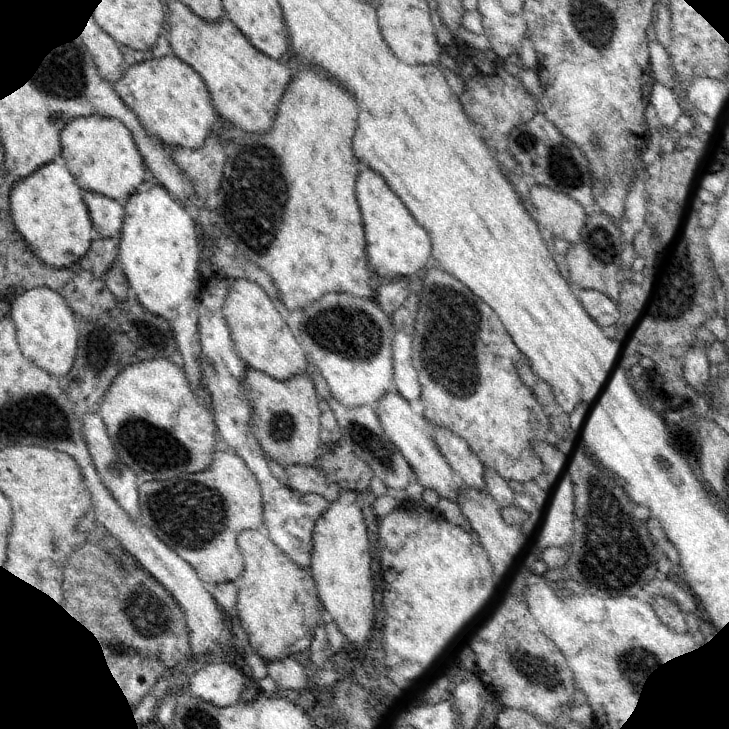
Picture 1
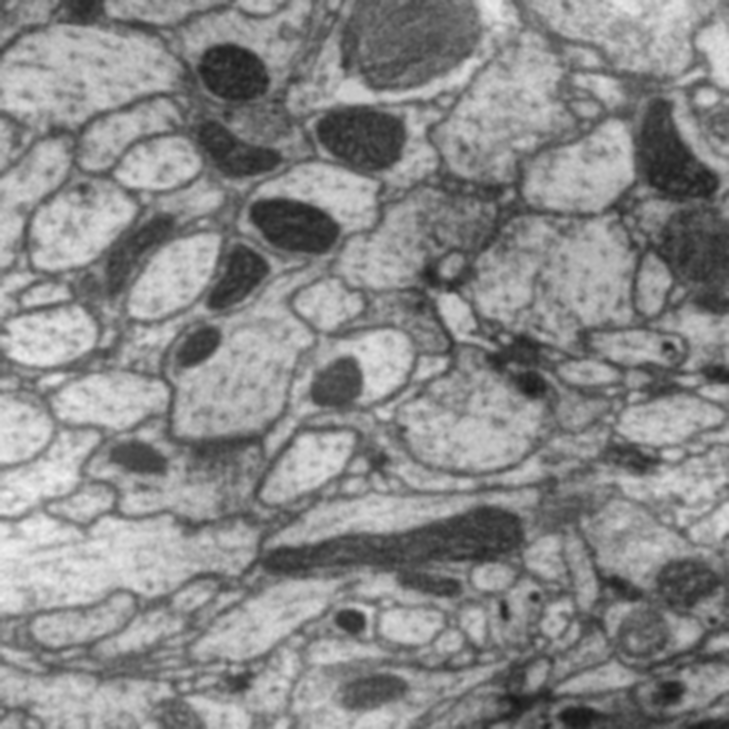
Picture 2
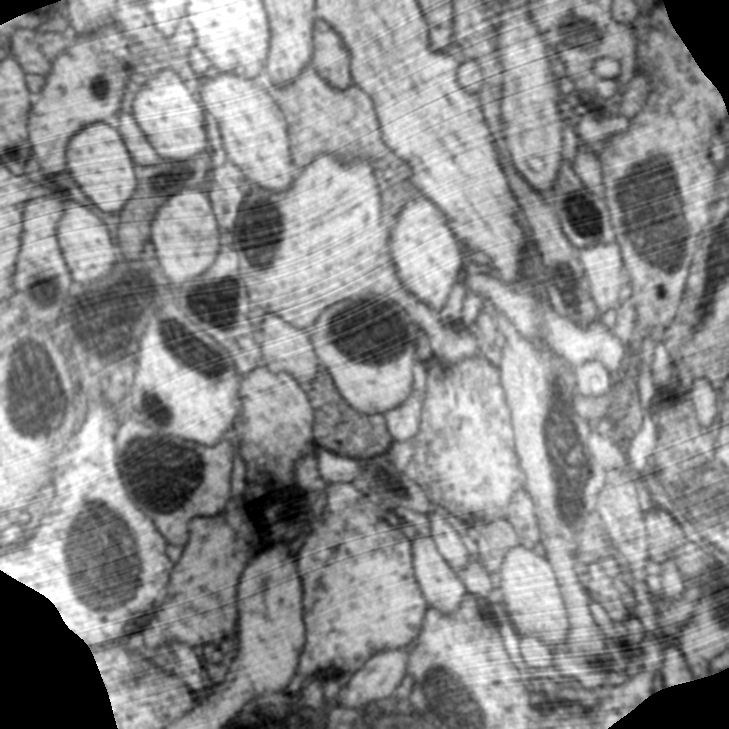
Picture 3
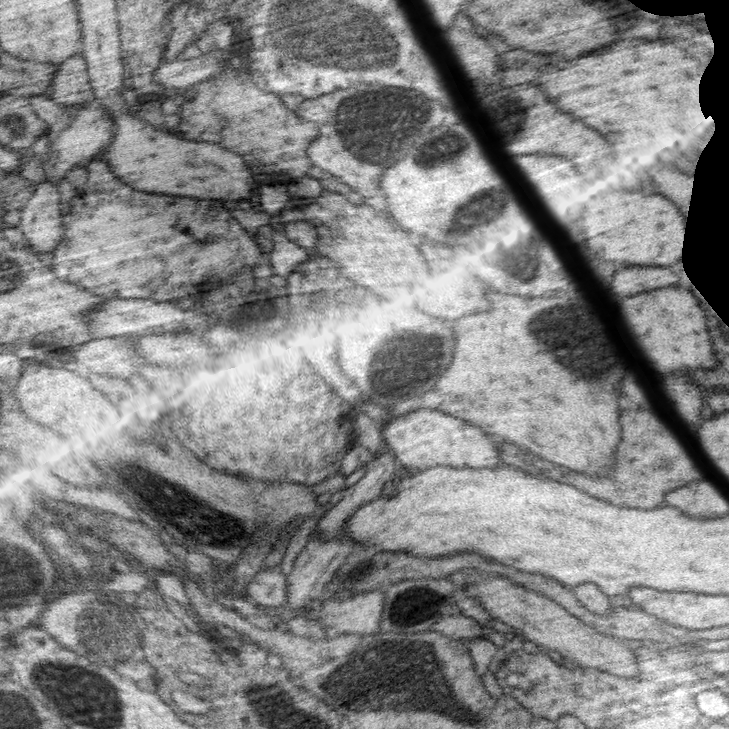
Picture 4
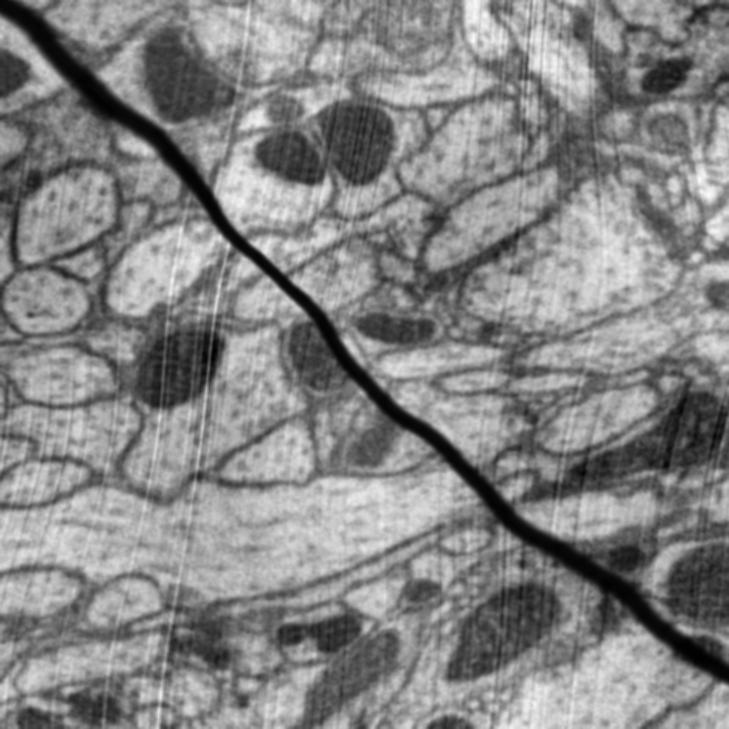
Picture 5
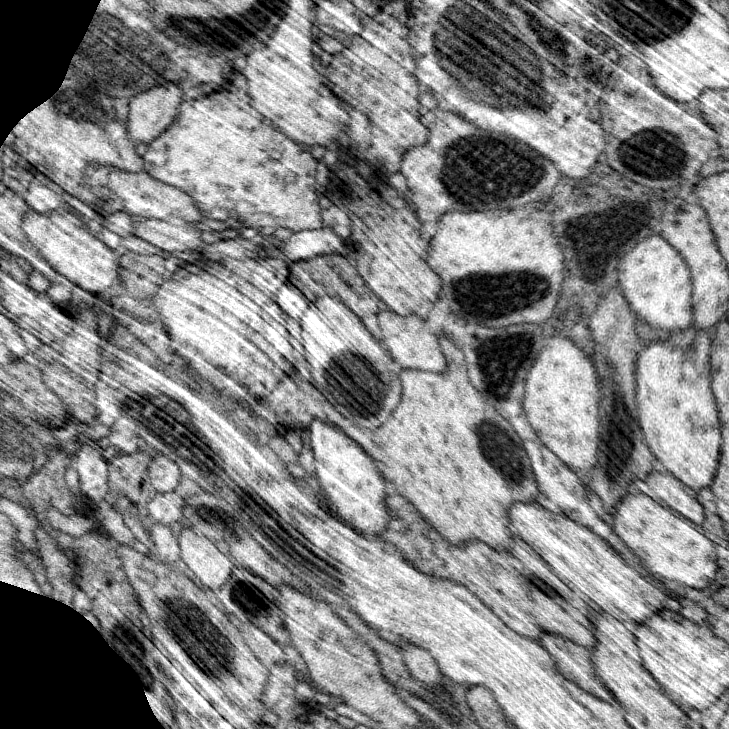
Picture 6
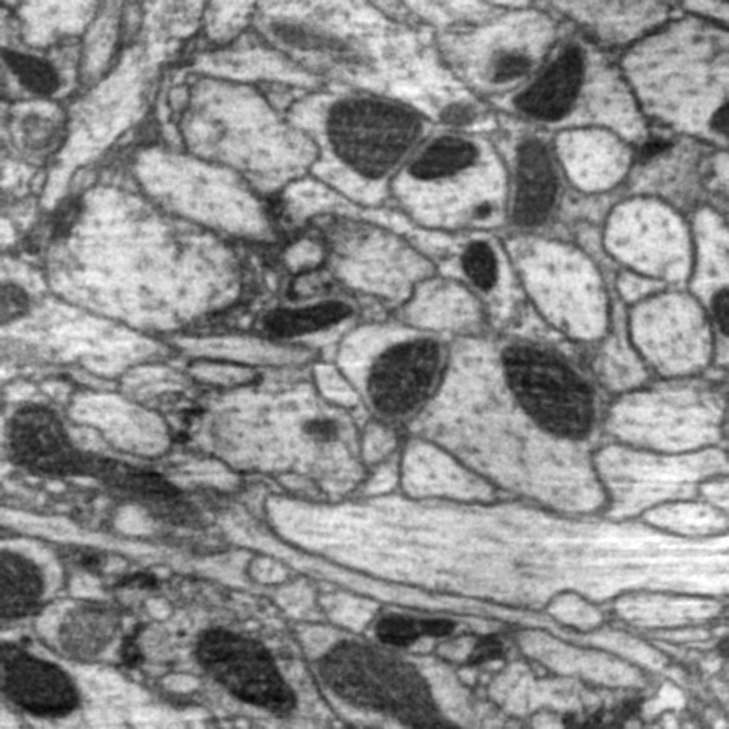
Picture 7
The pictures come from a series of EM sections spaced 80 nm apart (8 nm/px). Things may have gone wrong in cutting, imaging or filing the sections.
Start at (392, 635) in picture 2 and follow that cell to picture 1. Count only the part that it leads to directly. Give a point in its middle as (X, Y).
(561, 215)

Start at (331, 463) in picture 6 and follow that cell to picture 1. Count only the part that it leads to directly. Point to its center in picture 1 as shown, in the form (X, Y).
(397, 243)

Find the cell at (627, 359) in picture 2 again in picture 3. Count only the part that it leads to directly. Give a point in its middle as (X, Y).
(441, 586)

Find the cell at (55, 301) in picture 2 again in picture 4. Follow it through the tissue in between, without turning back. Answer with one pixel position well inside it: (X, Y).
(628, 280)

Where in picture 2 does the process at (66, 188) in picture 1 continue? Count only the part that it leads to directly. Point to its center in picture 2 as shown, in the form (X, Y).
(90, 214)

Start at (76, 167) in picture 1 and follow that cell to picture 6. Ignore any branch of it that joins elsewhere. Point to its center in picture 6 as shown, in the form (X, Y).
(666, 544)

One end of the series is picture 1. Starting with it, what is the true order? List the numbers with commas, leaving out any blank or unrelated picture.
1, 5, 7, 4, 3, 6, 2

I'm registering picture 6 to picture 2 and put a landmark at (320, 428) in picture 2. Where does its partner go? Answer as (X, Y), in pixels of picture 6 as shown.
(343, 431)

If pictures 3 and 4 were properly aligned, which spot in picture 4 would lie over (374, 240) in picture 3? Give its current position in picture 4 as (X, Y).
(478, 416)

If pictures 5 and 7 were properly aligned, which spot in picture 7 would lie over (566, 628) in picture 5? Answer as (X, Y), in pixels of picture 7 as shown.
(172, 663)

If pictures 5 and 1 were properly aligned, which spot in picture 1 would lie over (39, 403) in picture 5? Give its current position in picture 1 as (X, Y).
(187, 68)

